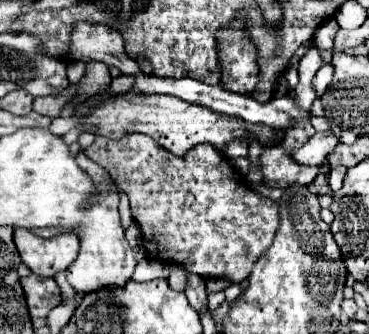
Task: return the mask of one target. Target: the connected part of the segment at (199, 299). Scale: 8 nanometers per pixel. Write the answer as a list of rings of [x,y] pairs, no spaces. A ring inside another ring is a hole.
[[[189,274],[189,282],[187,282],[187,290],[185,296],[189,298],[191,306],[199,312],[205,314],[207,312],[207,290],[205,290],[205,280],[197,274]]]

